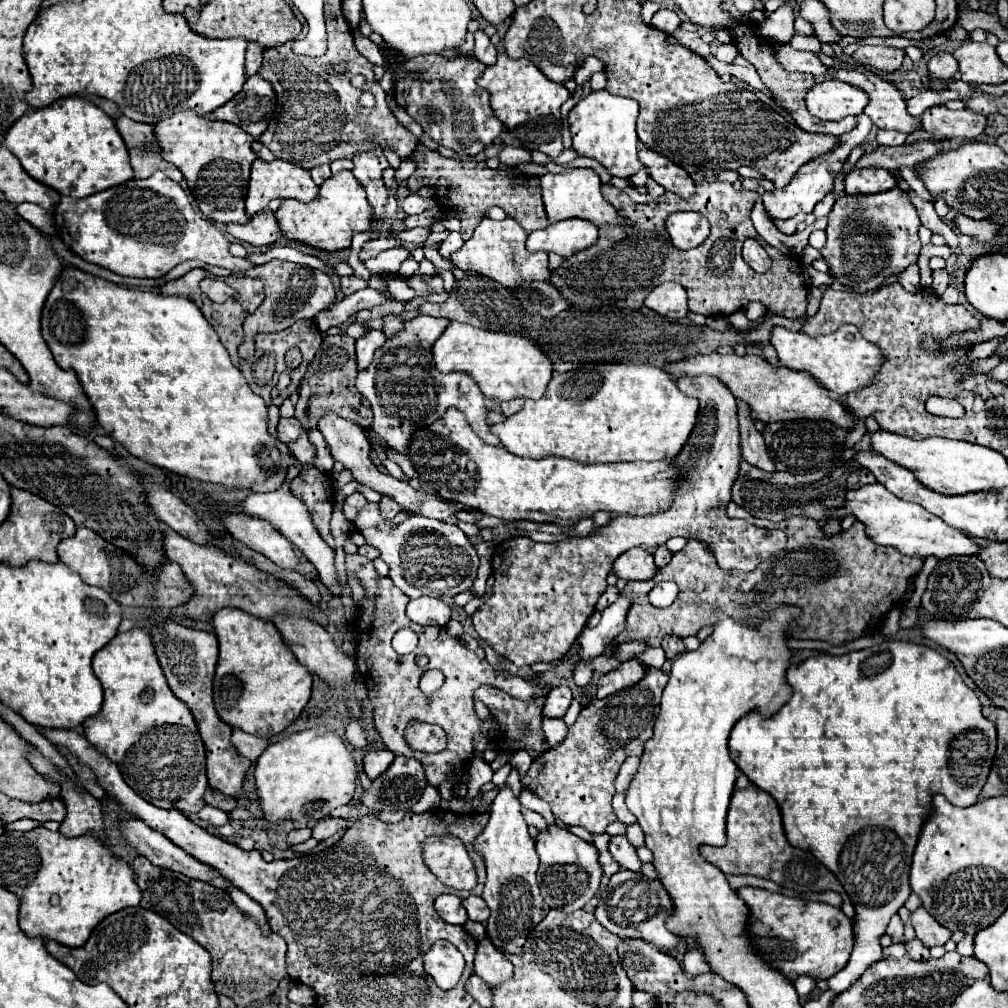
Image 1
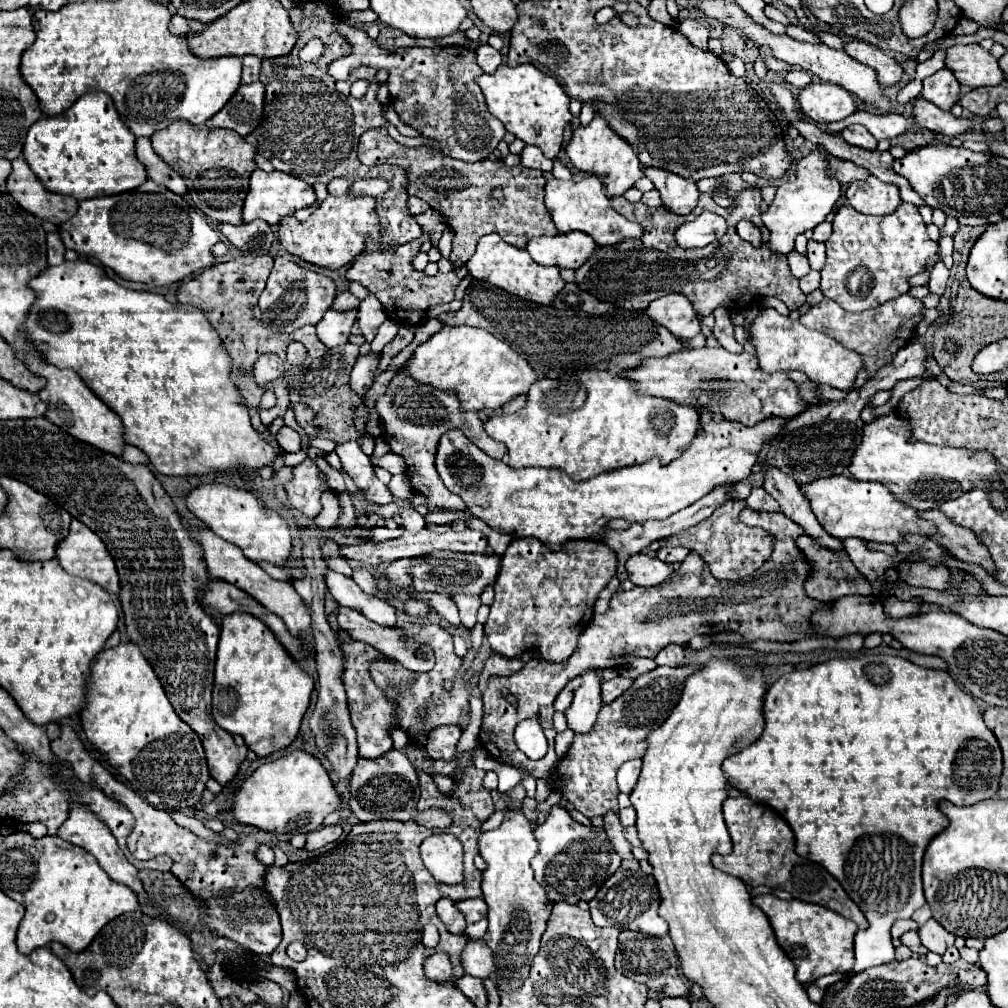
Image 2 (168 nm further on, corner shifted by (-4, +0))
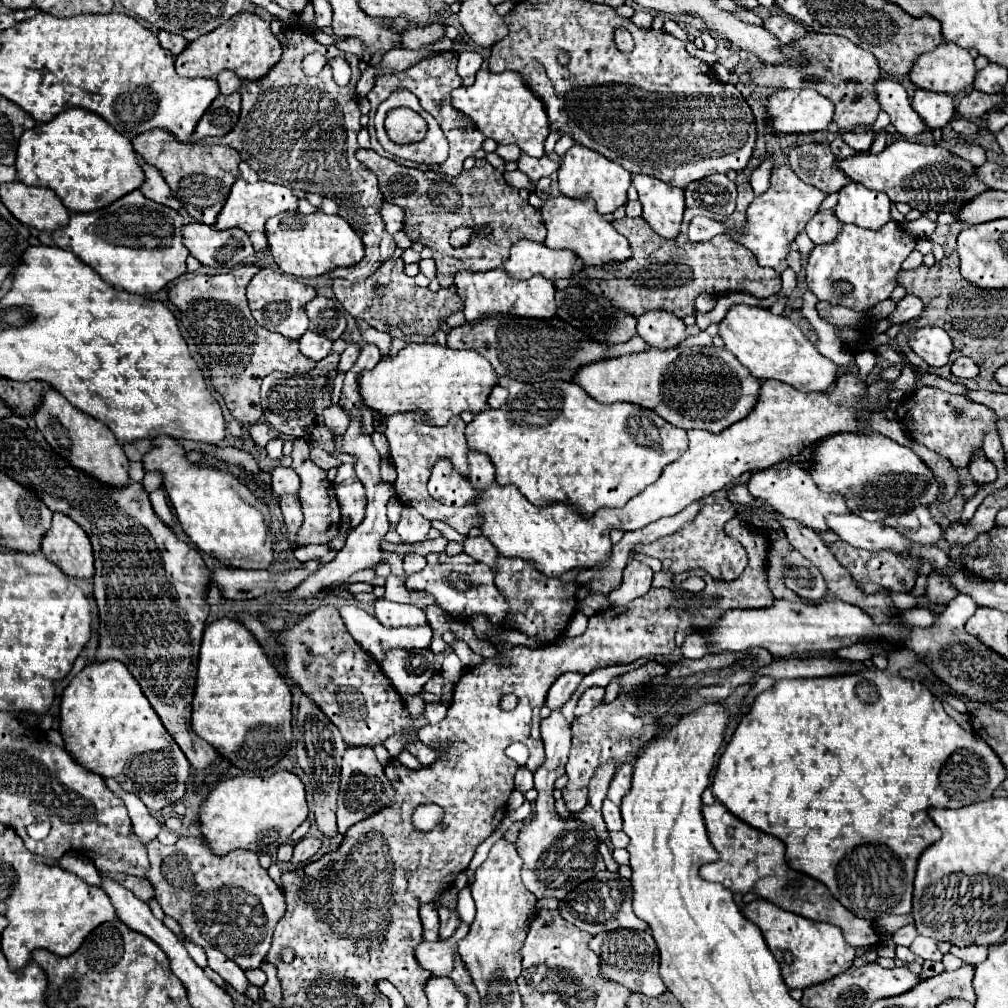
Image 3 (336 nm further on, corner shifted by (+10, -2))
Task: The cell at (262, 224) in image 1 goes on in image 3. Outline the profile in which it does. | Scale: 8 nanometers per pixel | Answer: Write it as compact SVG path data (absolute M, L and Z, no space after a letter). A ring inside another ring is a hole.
M190 222L182 228L182 244L208 268L234 268L254 254L246 232L238 228L220 232L198 222Z

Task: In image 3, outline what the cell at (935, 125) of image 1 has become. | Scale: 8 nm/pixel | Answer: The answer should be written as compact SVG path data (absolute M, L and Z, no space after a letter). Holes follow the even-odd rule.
M880 78L876 82L876 100L880 102L880 108L890 116L894 128L906 138L914 138L924 130L924 122L912 110L908 94L902 90L902 84Z

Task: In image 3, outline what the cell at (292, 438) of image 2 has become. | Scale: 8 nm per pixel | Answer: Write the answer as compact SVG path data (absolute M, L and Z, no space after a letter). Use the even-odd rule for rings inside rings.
M256 422L256 424L248 426L248 436L250 436L258 446L266 446L268 440L276 438L276 430L270 428L270 426L264 424L264 422Z

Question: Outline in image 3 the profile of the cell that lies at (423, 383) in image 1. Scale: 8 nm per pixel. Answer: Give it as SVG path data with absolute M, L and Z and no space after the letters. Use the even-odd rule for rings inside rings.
M394 414L394 416L386 418L386 424L388 424L386 438L390 444L390 458L398 470L398 478L394 482L398 500L406 506L416 508L426 520L442 520L464 536L472 528L478 528L478 524L482 524L482 516L478 516L478 508L474 508L474 506L464 506L464 508L442 506L438 500L434 500L428 494L428 488L426 488L434 464L442 458L450 460L454 470L460 472L462 476L466 476L466 480L470 480L470 484L478 492L486 490L490 486L490 482L494 482L494 466L490 464L488 456L468 450L466 434L464 434L464 428L466 428L464 420L450 420L450 426L430 426L424 422L416 422L414 416L408 416L408 414Z

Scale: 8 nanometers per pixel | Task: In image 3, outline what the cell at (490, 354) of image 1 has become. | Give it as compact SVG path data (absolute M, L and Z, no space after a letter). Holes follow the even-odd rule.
M408 344L392 358L382 358L372 370L362 372L358 390L368 408L380 414L414 414L416 420L444 426L464 410L482 412L498 376L492 364L474 350L452 350L448 346Z

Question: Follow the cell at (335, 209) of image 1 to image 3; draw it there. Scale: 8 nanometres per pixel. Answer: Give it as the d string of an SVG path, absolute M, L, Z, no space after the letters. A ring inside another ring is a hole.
M282 212L266 222L266 236L278 268L296 278L322 276L340 266L354 266L364 258L364 244L360 236L338 214Z

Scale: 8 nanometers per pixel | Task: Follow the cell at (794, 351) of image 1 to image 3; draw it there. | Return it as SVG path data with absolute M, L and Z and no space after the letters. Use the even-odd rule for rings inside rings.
M732 304L718 324L724 346L750 370L758 380L780 380L802 392L826 392L836 380L836 364L822 356L804 332L786 316L774 316L766 308Z

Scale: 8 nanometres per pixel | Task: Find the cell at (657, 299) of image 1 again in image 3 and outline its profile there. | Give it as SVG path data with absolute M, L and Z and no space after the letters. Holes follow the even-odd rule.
M646 312L638 316L638 336L652 348L668 350L688 338L686 324L670 312Z

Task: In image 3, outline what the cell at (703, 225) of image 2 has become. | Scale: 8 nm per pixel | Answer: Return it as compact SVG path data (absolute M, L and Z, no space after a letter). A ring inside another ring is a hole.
M782 164L778 168L772 168L772 178L770 178L770 186L762 196L756 196L752 200L752 204L748 206L748 214L746 214L746 228L742 228L742 232L736 230L726 230L722 222L710 220L710 218L694 218L690 228L688 228L688 238L690 240L710 240L716 234L728 234L734 238L734 242L742 244L744 248L748 248L760 266L768 266L774 268L776 272L784 272L788 268L786 256L790 252L790 244L794 242L796 234L800 230L804 230L806 222L820 210L822 200L826 198L826 194L822 194L818 188L804 184L788 164Z

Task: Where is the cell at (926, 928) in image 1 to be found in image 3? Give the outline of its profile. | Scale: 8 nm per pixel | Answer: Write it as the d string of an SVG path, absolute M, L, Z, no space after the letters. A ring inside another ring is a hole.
M918 936L918 938L912 942L910 950L912 950L914 954L922 956L924 960L932 960L932 962L940 962L943 958L942 952L936 948L936 942L934 942L932 938L924 938L924 936Z

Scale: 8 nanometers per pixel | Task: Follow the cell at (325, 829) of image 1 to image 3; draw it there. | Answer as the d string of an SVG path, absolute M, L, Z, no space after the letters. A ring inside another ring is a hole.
M302 838L302 840L296 842L296 846L294 846L292 862L294 862L294 864L306 862L306 860L308 860L310 856L314 856L318 850L320 850L320 840L316 840L316 838Z

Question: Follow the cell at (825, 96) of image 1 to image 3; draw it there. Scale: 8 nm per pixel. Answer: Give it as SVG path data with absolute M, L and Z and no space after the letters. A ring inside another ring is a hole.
M812 88L776 90L766 100L766 114L776 134L820 132L832 122L834 104Z

